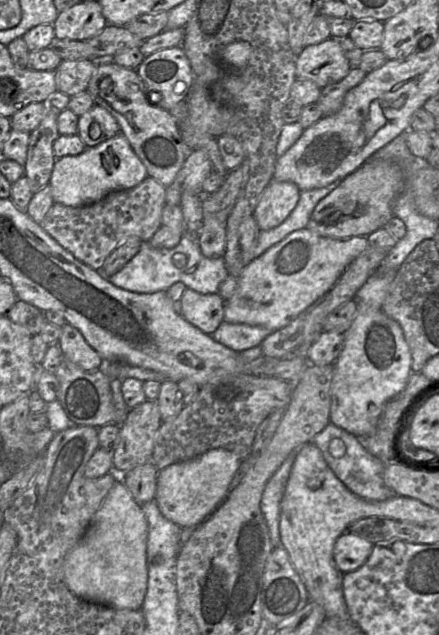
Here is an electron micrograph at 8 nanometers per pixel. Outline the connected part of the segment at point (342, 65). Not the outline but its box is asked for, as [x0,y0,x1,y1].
[295,37,352,88]

